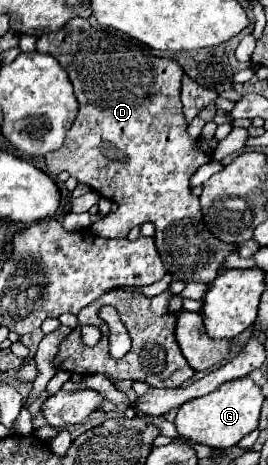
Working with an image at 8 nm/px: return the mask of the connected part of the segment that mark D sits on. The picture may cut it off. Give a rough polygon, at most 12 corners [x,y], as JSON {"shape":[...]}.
{"shape":[[87,19],[41,35],[79,113],[45,155],[117,203],[93,233],[155,223],[173,281],[239,247],[189,179],[179,63]]}

